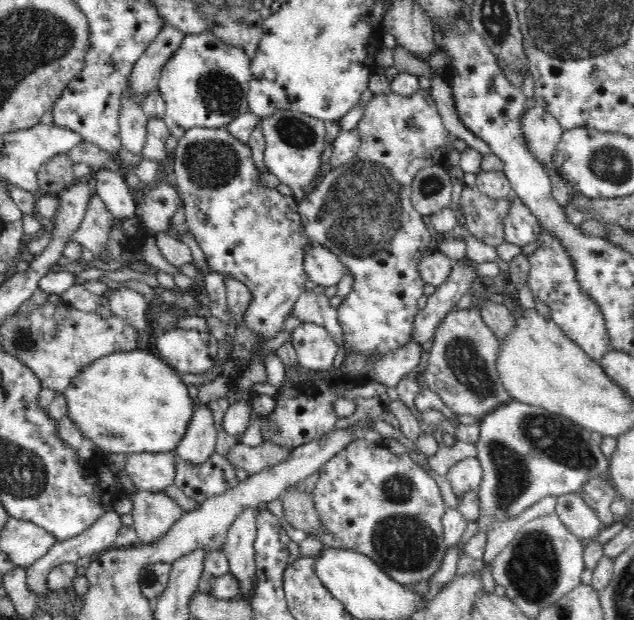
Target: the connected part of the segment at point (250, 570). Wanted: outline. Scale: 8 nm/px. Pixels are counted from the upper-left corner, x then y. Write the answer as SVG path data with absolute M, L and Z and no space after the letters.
M248 508L243 514L237 515L233 525L227 533L227 541L223 547L223 554L229 560L230 573L237 577L239 582L239 591L235 599L250 599L253 592L253 579L256 577L256 558L254 541L256 538L256 517L259 511Z

